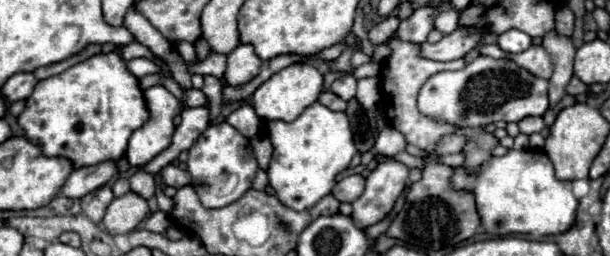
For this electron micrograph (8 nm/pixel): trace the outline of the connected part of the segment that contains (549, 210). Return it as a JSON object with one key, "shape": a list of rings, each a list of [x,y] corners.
{"shape":[[[510,150],[506,156],[494,156],[478,174],[456,168],[452,186],[456,190],[474,192],[482,226],[492,236],[560,234],[566,232],[576,218],[578,200],[572,194],[572,182],[558,180],[554,176],[554,166],[544,150]]]}

